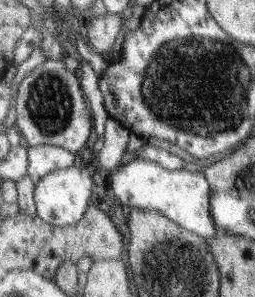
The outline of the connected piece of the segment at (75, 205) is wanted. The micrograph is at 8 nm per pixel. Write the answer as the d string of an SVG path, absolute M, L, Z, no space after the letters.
M69 167L53 171L50 175L36 182L35 202L39 216L56 226L78 224L87 209L91 207L93 197L93 175L87 169Z

